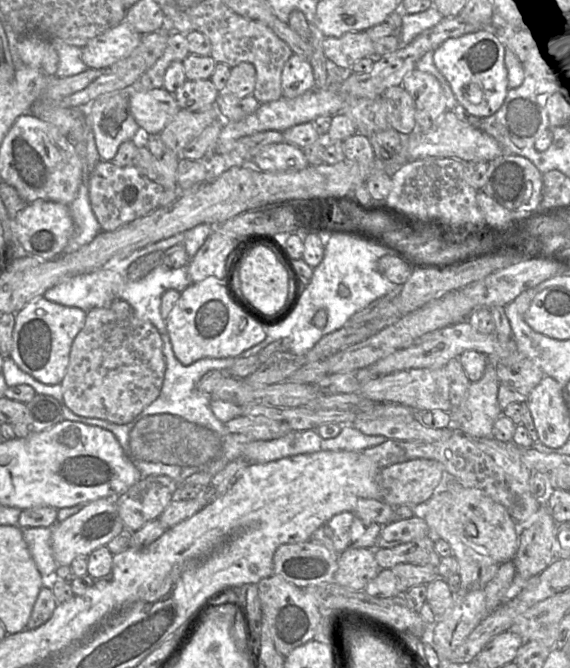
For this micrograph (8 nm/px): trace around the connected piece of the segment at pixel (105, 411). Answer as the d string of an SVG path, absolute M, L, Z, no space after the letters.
M109 307L93 308L87 311L84 325L71 345L67 371L61 382L63 401L78 416L124 425L158 398L164 374L163 342L160 333L150 322L134 315L117 315Z

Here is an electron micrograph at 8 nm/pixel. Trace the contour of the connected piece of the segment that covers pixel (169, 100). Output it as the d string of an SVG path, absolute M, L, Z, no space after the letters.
M164 88L128 90L129 108L135 121L143 130L142 138L161 134L166 125L179 112L174 95Z

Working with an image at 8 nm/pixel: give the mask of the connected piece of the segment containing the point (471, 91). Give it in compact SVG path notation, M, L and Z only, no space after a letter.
M470 33L449 38L434 50L433 62L448 83L457 107L470 119L487 119L501 107L508 92L504 50L493 34Z

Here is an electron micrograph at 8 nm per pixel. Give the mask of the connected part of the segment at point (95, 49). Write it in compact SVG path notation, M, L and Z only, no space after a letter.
M126 19L92 38L81 48L82 60L88 68L101 69L127 57L140 43L142 34Z

